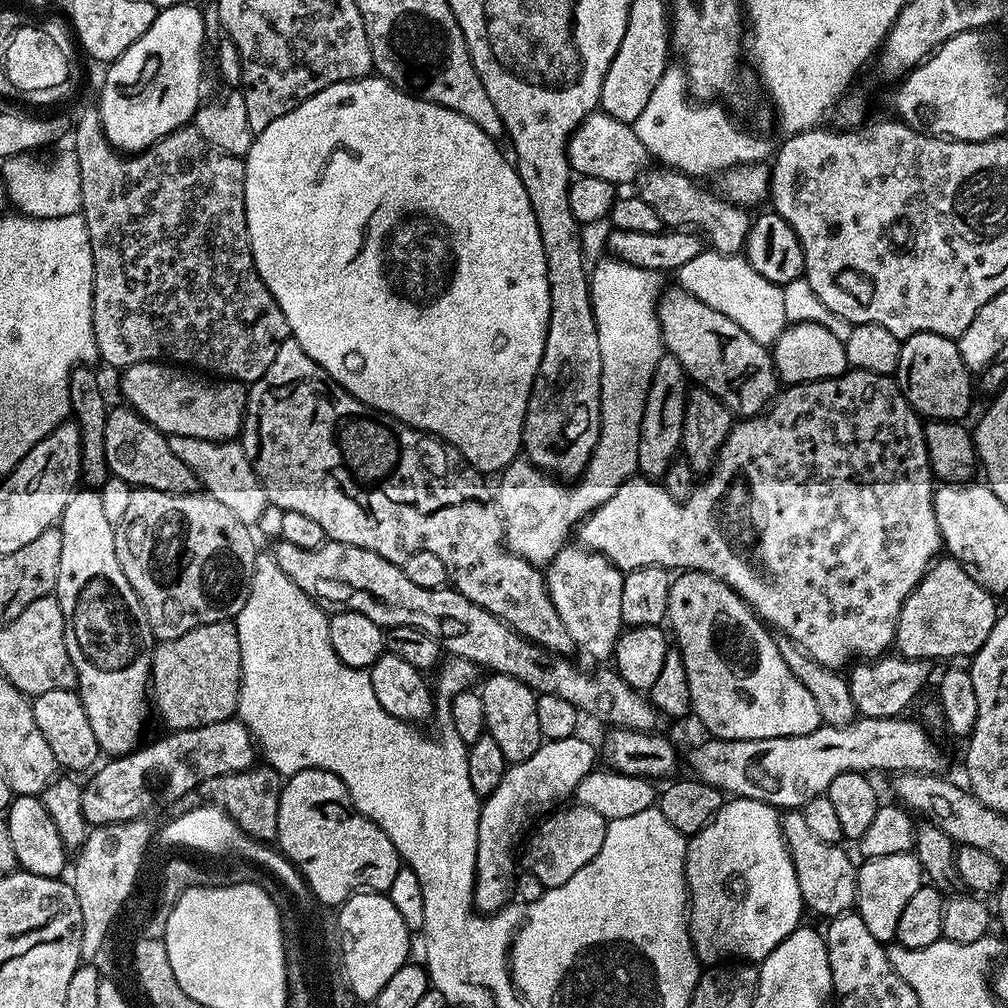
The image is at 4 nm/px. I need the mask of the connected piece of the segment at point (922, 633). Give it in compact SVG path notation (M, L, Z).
M940 558L933 563L900 611L894 648L905 660L931 661L932 656L971 658L990 638L998 615L997 597L987 592L957 560Z

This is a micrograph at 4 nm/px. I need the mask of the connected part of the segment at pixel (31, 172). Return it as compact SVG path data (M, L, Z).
M71 151L56 156L53 160L35 160L32 154L10 156L3 161L2 178L6 182L8 199L17 213L42 218L62 218L82 209L82 182L75 155Z

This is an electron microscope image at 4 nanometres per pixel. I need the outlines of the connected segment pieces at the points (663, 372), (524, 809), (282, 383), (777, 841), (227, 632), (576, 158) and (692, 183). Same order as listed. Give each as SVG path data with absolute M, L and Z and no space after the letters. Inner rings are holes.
M661 355L648 383L648 397L644 399L644 413L640 423L640 445L638 446L638 468L645 477L660 478L681 451L683 442L683 420L688 406L690 381L684 375L684 367L678 358Z
M577 734L570 738L544 740L540 748L534 750L530 758L526 758L526 762L509 767L502 782L498 782L498 790L494 790L494 794L483 797L476 851L474 904L477 909L499 910L509 903L508 891L509 894L513 891L518 875L520 831L541 814L551 813L557 806L571 801L582 778L586 778L597 767L597 749L595 752L591 742L583 740L582 736Z
M291 338L284 340L282 346L278 346L278 354L274 354L274 362L270 362L270 370L266 370L266 374L262 374L262 378L251 381L246 392L242 443L245 449L256 448L256 456L254 452L256 476L260 479L260 485L266 490L268 503L273 509L276 508L280 512L307 514L309 518L314 518L314 522L318 522L318 526L322 526L328 540L337 540L343 544L358 546L362 550L370 550L374 554L386 558L392 564L403 565L404 560L410 558L410 554L418 554L422 550L427 550L428 553L436 555L442 561L442 566L446 566L451 587L466 598L470 598L470 602L482 606L482 610L486 610L497 616L502 622L506 622L523 640L537 644L548 652L555 652L557 656L571 657L577 651L574 638L570 638L570 630L566 630L566 625L562 623L558 610L554 610L554 604L550 602L545 573L537 565L518 558L506 547L504 524L500 521L500 512L496 508L493 489L484 485L485 477L477 472L465 460L461 452L452 445L445 444L443 440L427 432L421 432L418 428L403 424L401 420L387 416L385 412L369 408L355 396L351 396L322 365L314 362L314 358L310 358L304 353L297 340Z
M741 796L729 799L714 814L714 818L702 830L688 840L688 853L684 859L684 878L688 881L688 894L690 897L690 911L688 913L688 933L692 939L692 948L701 965L712 966L725 958L731 958L736 962L763 962L770 956L782 941L787 940L789 934L801 927L800 915L805 915L806 909L802 890L798 888L798 874L794 874L794 862L788 853L788 844L784 841L784 826L782 816L773 805L766 802L758 802Z
M223 620L222 622L210 622L206 626L198 626L194 630L190 630L186 634L182 634L173 640L159 641L152 650L152 679L150 681L150 692L154 697L154 712L161 716L172 730L181 728L201 728L202 726L210 726L210 722L222 722L223 720L231 720L237 715L240 706L240 671L242 670L242 662L244 661L244 650L242 647L242 636L235 628L232 620Z
M594 111L572 131L568 139L568 162L576 176L606 178L606 182L623 186L632 175L643 173L649 167L650 157L646 146L638 142L633 125L618 122L610 114Z
M652 166L643 173L638 194L642 202L651 206L660 219L661 225L672 230L699 232L710 245L711 251L727 256L743 253L744 243L750 234L753 217L749 209L732 204L715 191L699 188L697 181L684 172L667 166Z

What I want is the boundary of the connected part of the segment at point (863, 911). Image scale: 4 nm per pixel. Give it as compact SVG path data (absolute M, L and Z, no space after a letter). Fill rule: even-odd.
M915 851L906 854L886 854L882 858L867 858L856 870L856 902L855 911L860 913L862 922L874 938L885 946L896 939L898 922L902 918L902 910L910 898L925 883L924 867L920 865Z

